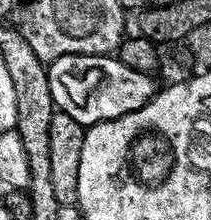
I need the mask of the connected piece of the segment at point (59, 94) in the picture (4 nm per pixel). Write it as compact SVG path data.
M64 54L47 66L54 107L86 128L97 122L115 120L127 112L143 108L153 99L154 79L143 71L136 71L121 60L108 54Z

